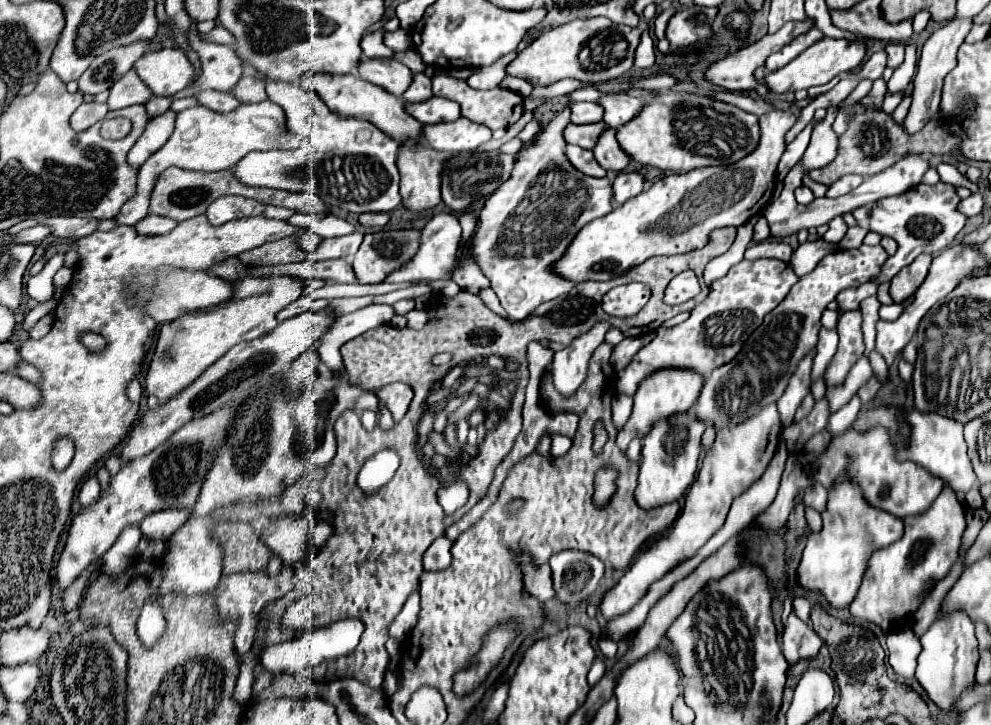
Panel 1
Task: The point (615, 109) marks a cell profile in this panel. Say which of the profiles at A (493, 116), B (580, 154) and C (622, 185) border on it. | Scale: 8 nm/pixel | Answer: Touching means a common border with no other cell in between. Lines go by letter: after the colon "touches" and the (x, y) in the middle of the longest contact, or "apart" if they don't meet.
A: apart
B: apart
C: apart

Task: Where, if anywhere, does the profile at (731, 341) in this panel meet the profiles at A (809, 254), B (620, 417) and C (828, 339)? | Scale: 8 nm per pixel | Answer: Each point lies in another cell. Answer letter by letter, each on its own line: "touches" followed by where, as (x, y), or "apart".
A: touches (793, 270)
B: touches (625, 394)
C: apart

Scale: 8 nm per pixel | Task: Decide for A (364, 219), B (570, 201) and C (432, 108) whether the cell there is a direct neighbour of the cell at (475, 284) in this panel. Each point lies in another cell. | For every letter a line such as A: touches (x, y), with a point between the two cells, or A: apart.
A: apart
B: touches (476, 265)
C: apart

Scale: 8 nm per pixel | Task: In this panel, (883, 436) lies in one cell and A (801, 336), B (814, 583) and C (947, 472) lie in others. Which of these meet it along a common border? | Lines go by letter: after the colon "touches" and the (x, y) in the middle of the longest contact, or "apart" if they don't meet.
A: apart
B: touches (864, 495)
C: touches (916, 463)

